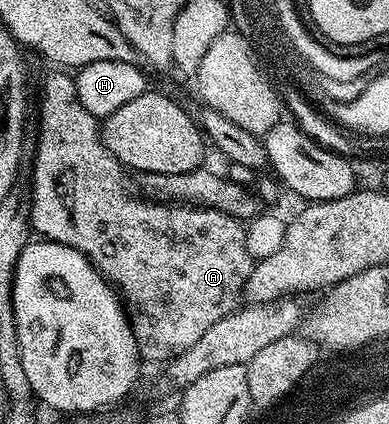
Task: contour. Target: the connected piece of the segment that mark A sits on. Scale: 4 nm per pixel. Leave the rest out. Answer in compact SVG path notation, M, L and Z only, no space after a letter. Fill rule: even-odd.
M51 71L43 81L43 90L39 93L39 138L35 141L35 162L31 165L31 193L29 204L31 206L31 228L42 240L56 241L65 247L73 247L81 251L91 261L91 265L100 275L117 290L120 298L130 310L129 320L135 342L139 348L140 358L144 362L160 361L166 363L181 355L181 351L189 351L217 319L232 312L240 304L241 294L244 292L247 280L253 268L253 258L246 249L246 228L244 222L229 214L223 214L219 209L204 207L201 204L190 203L164 203L158 199L148 199L146 196L134 197L127 190L128 170L105 147L101 136L100 122L77 99L74 76L63 71Z

